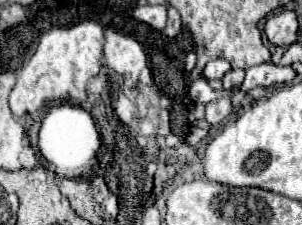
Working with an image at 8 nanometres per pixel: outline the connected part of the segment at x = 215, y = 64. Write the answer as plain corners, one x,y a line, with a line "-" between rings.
216,58
204,68
204,76
206,80
220,80
228,70
230,70
230,64
224,62
224,58

